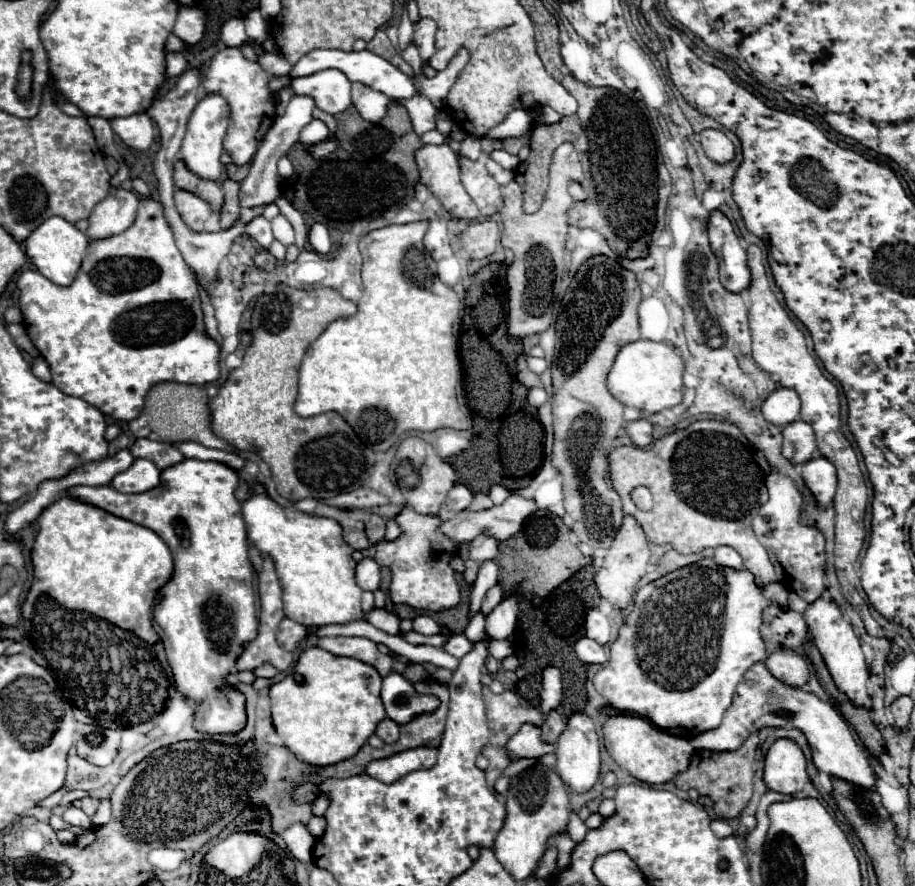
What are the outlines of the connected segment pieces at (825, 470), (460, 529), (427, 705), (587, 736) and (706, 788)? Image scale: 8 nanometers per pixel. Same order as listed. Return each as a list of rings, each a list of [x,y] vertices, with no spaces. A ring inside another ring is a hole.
[[[817,457],[803,465],[803,481],[805,481],[805,487],[813,493],[817,507],[827,509],[833,503],[837,473],[835,473],[835,467],[825,457]]]
[[[509,495],[503,505],[491,507],[487,511],[461,511],[453,519],[441,523],[441,533],[447,535],[457,547],[471,543],[477,535],[487,533],[497,541],[513,537],[525,517],[537,511],[535,501],[523,499],[519,495]]]
[[[391,671],[383,679],[381,699],[385,705],[387,717],[399,725],[409,723],[411,719],[423,713],[433,713],[441,705],[439,697],[417,693],[413,683],[407,681],[399,671]]]
[[[575,713],[569,719],[567,729],[561,733],[561,737],[557,741],[557,747],[555,747],[555,771],[559,773],[563,783],[567,787],[571,787],[575,793],[587,793],[599,779],[599,767],[601,767],[599,737],[597,737],[595,725],[585,713]]]
[[[753,733],[741,749],[737,751],[723,751],[723,753],[713,753],[713,751],[695,751],[689,763],[689,769],[683,773],[677,773],[673,777],[673,783],[683,789],[697,789],[699,795],[711,797],[713,801],[713,811],[717,817],[721,819],[733,819],[739,817],[739,813],[743,811],[743,807],[749,803],[751,793],[753,793],[753,761],[755,761],[755,753],[757,753],[757,745],[759,745],[759,737],[757,733]]]

